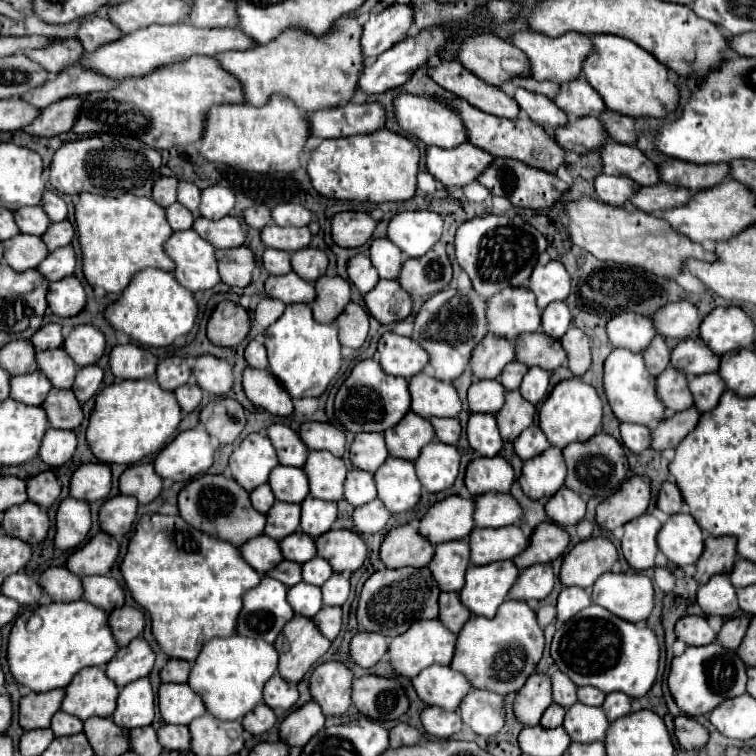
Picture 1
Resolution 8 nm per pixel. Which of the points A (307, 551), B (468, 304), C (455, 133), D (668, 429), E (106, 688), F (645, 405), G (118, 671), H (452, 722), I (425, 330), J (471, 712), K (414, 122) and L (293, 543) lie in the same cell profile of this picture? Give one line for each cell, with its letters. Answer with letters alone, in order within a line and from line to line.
A L
B I
C K
D
E
F
G
H
J

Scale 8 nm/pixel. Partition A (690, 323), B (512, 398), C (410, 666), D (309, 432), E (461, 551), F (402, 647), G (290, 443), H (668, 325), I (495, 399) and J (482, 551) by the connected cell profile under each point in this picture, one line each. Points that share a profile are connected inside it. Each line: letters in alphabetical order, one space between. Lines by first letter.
A H
B
C F
D
E
G
I
J

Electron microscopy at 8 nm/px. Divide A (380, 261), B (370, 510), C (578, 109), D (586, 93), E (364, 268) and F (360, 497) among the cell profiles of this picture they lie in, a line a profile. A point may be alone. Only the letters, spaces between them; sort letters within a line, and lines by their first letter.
A
B
C D
E
F

